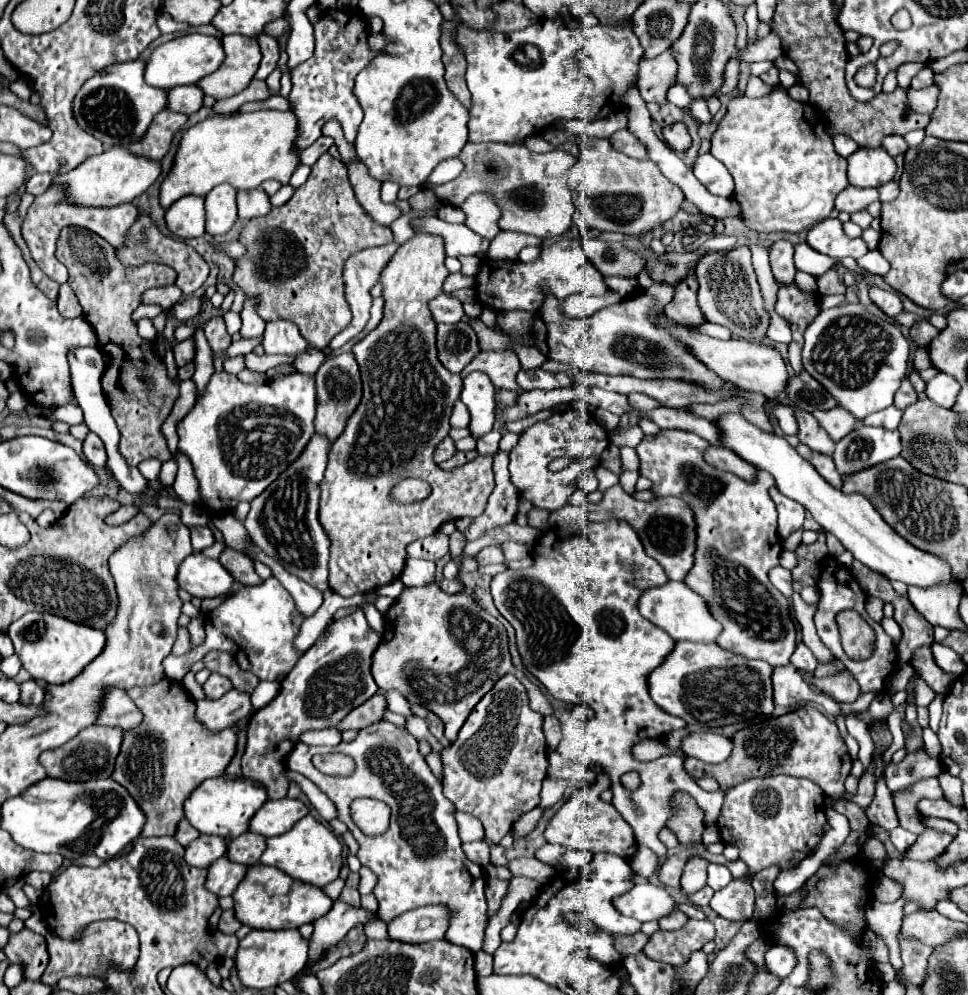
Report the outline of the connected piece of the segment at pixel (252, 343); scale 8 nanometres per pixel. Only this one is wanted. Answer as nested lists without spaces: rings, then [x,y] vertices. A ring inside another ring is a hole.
[[[259,336],[259,340],[241,340],[241,342],[233,342],[233,346],[229,346],[225,352],[221,352],[223,356],[229,356],[229,358],[233,358],[233,356],[237,356],[237,354],[247,354],[247,352],[251,352],[255,346],[259,346],[263,340],[261,340],[263,336]]]

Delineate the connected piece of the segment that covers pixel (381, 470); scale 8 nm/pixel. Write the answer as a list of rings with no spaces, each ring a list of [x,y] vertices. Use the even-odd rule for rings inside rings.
[[[415,232],[415,236],[411,240],[407,240],[405,244],[401,244],[401,248],[395,252],[395,256],[389,260],[389,264],[383,268],[381,272],[381,284],[383,284],[383,300],[385,300],[385,306],[383,306],[383,318],[381,322],[377,324],[375,330],[371,330],[363,340],[359,340],[355,346],[353,346],[353,354],[355,354],[355,360],[361,368],[361,380],[363,380],[363,398],[359,402],[359,408],[355,408],[355,412],[351,414],[351,420],[347,420],[347,428],[343,430],[343,434],[339,436],[339,440],[335,440],[331,452],[329,452],[329,466],[325,470],[325,478],[321,482],[321,502],[319,502],[319,522],[323,524],[325,532],[329,534],[331,538],[331,560],[329,560],[329,586],[331,590],[335,590],[337,594],[341,596],[353,596],[353,594],[363,594],[367,590],[373,590],[373,588],[379,588],[383,584],[389,584],[393,582],[395,578],[399,578],[403,566],[405,566],[405,546],[417,538],[423,538],[423,536],[429,536],[433,532],[439,530],[439,526],[447,520],[457,520],[457,518],[463,518],[463,516],[479,516],[483,510],[485,510],[485,504],[487,504],[487,496],[491,494],[491,490],[495,488],[495,480],[493,480],[493,468],[491,468],[491,460],[493,460],[493,454],[489,456],[479,456],[475,458],[473,462],[467,462],[463,466],[457,466],[455,470],[441,470],[435,462],[433,462],[433,450],[435,446],[439,444],[439,440],[443,440],[447,434],[449,434],[449,416],[451,416],[451,410],[455,406],[455,400],[459,398],[459,392],[461,392],[461,378],[453,372],[447,372],[443,368],[443,364],[437,360],[437,348],[435,348],[435,320],[429,312],[429,300],[437,298],[439,294],[443,294],[441,286],[447,278],[449,270],[445,268],[445,250],[443,250],[443,240],[439,236],[431,236],[431,234],[421,234],[421,232]],[[405,478],[421,478],[425,482],[429,482],[431,486],[431,494],[423,500],[417,500],[417,504],[399,504],[399,502],[393,502],[391,498],[391,490],[395,488],[395,484],[399,484],[401,480]]]

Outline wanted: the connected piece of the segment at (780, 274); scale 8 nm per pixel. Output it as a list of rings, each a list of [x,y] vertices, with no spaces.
[[[779,240],[769,250],[769,260],[773,268],[773,276],[779,284],[789,286],[795,280],[795,264],[793,264],[793,244],[787,240]]]

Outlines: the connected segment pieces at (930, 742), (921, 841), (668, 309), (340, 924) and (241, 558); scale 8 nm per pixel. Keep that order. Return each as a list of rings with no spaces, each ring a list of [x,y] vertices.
[[[930,727],[923,729],[922,733],[926,753],[933,758],[939,758],[941,746],[937,734]]]
[[[927,830],[923,832],[907,852],[901,852],[899,858],[911,858],[911,860],[935,860],[939,858],[945,848],[951,844],[951,836],[939,830]]]
[[[689,274],[683,282],[675,286],[675,296],[673,300],[665,306],[665,314],[675,320],[681,326],[699,326],[705,324],[707,320],[703,318],[703,312],[699,312],[697,304],[697,282],[695,274]]]
[[[333,900],[331,910],[313,922],[315,932],[309,940],[309,962],[317,960],[329,946],[337,944],[351,928],[359,924],[365,926],[375,918],[379,918],[377,912],[369,912],[363,906],[351,906],[343,900]]]
[[[225,548],[219,562],[223,564],[223,568],[227,568],[231,572],[231,576],[243,584],[243,586],[255,586],[255,584],[261,584],[263,580],[255,574],[253,570],[253,560],[233,548]]]

